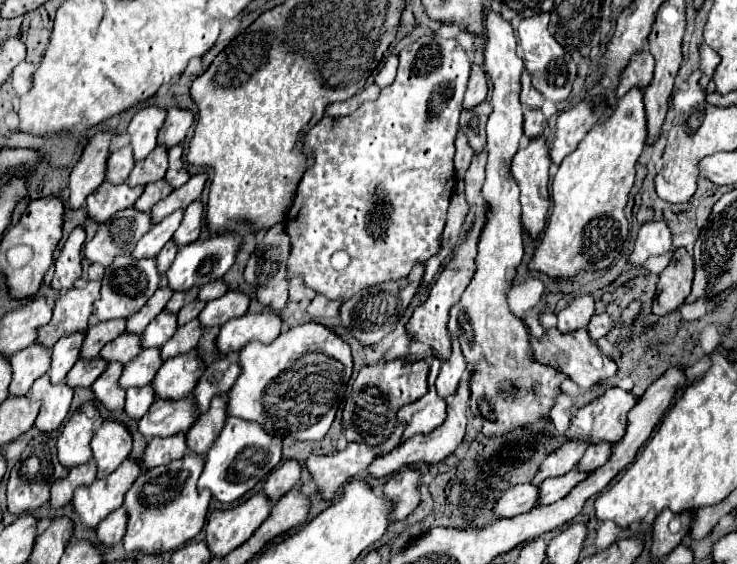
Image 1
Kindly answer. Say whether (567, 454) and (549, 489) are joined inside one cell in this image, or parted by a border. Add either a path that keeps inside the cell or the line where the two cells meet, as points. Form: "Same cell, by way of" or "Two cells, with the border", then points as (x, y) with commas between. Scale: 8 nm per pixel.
Two cells, with the border (540, 486), (544, 479), (565, 475), (577, 468)

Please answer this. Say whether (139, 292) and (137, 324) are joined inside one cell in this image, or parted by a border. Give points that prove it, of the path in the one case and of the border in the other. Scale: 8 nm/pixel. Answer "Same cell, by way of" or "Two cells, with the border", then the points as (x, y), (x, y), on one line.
Two cells, with the border (126, 320), (144, 307), (150, 300), (150, 297), (159, 289)

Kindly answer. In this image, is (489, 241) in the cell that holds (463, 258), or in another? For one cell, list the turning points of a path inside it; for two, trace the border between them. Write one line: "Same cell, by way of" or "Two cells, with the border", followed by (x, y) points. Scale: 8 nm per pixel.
Two cells, with the border (459, 298), (470, 284), (471, 276), (475, 271), (475, 252), (477, 252), (479, 232), (482, 230), (485, 216), (483, 210)

